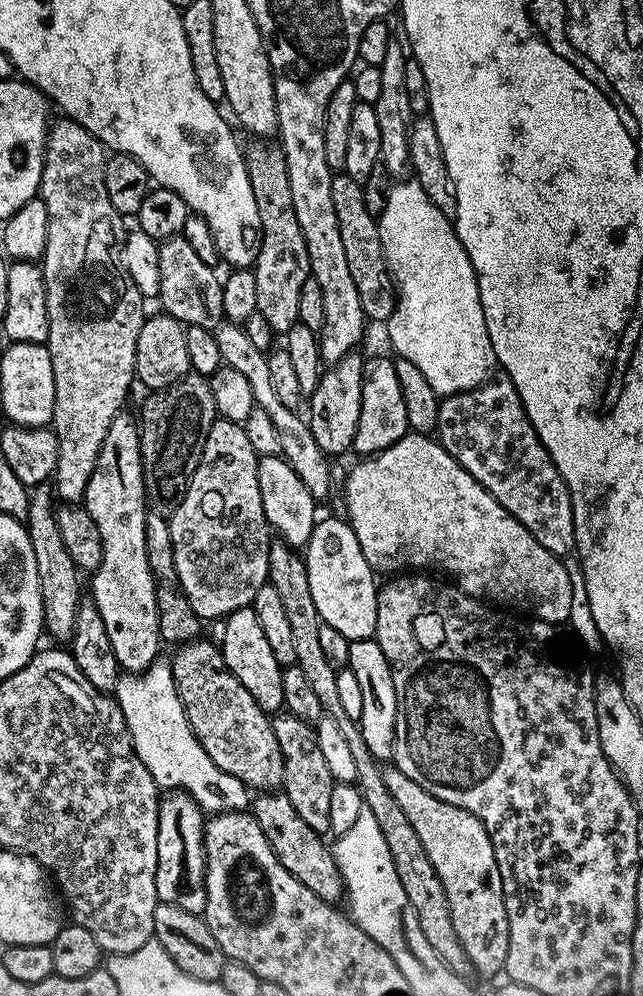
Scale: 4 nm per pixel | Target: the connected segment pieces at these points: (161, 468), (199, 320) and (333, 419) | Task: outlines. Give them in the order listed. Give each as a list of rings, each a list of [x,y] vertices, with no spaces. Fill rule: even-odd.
[[[189,374],[165,388],[147,393],[138,415],[140,461],[144,467],[144,495],[151,511],[171,516],[186,498],[188,483],[204,449],[204,436],[218,418],[209,377]]]
[[[183,235],[171,236],[163,241],[158,250],[158,266],[162,269],[162,286],[159,303],[164,303],[163,311],[187,326],[202,326],[215,330],[225,319],[223,312],[222,280],[216,277],[217,269],[202,262],[198,253],[186,242]]]
[[[353,350],[320,373],[320,381],[314,394],[307,397],[307,424],[313,432],[314,441],[324,452],[325,456],[335,458],[339,452],[348,452],[352,439],[358,430],[358,414],[362,414],[362,374],[364,373],[363,355]]]

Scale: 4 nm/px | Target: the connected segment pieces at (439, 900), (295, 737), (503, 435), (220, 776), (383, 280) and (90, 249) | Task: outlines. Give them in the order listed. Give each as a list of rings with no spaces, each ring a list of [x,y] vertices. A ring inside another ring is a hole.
[[[279,538],[273,539],[270,546],[268,583],[274,586],[274,590],[278,590],[288,621],[290,621],[290,631],[294,638],[295,667],[302,670],[302,675],[306,678],[308,685],[314,689],[318,702],[322,702],[327,716],[338,722],[339,729],[343,731],[347,745],[350,746],[357,771],[355,785],[360,790],[364,806],[370,810],[370,814],[374,814],[382,830],[382,838],[386,838],[390,858],[394,858],[394,871],[398,873],[398,882],[402,882],[402,890],[406,890],[406,898],[414,910],[414,918],[418,918],[418,927],[422,929],[422,935],[426,937],[426,942],[430,942],[434,954],[438,954],[438,958],[442,958],[442,962],[446,962],[450,970],[467,977],[473,971],[473,967],[466,958],[466,950],[462,950],[462,942],[458,942],[454,922],[450,922],[450,906],[446,902],[446,890],[442,890],[442,882],[438,874],[434,874],[434,865],[430,863],[430,858],[426,855],[426,849],[422,847],[422,841],[418,839],[414,826],[410,826],[410,818],[406,818],[394,794],[386,790],[381,765],[373,759],[370,750],[366,750],[366,742],[360,733],[359,723],[352,720],[350,714],[346,714],[342,701],[338,699],[338,678],[336,677],[338,669],[330,666],[320,644],[318,630],[322,621],[317,607],[314,606],[313,595],[310,594],[307,566],[301,553],[293,550]]]
[[[281,710],[271,717],[274,738],[278,738],[278,750],[282,750],[284,763],[283,795],[290,798],[290,806],[298,810],[298,818],[310,826],[310,830],[324,834],[330,826],[330,794],[334,783],[325,757],[318,747],[316,729],[313,725],[294,718],[287,710]]]
[[[489,378],[476,388],[441,399],[438,410],[438,426],[435,435],[440,445],[454,457],[487,492],[522,526],[526,526],[555,556],[565,557],[576,547],[572,496],[568,493],[562,474],[554,466],[550,454],[542,446],[526,410],[522,398],[507,378]]]
[[[157,658],[144,672],[121,675],[114,699],[126,718],[128,733],[138,758],[150,770],[157,789],[183,790],[196,799],[205,813],[243,812],[250,804],[250,790],[234,774],[226,774],[202,750],[193,734],[186,710],[178,698],[171,663]]]
[[[343,174],[333,175],[330,194],[334,197],[334,214],[338,214],[338,234],[342,234],[342,247],[346,253],[346,267],[350,270],[350,278],[354,278],[354,286],[358,290],[358,302],[362,302],[362,310],[369,321],[387,322],[396,308],[398,295],[392,278],[392,272],[382,250],[380,226],[374,212],[368,209],[368,200],[364,197],[365,185],[359,184],[354,178]]]
[[[60,118],[57,124],[55,121],[49,127],[38,196],[46,202],[48,215],[42,267],[46,282],[47,320],[50,322],[47,348],[52,358],[55,388],[51,425],[59,440],[52,484],[57,499],[65,504],[79,505],[83,501],[110,422],[121,413],[130,386],[135,383],[138,335],[146,319],[145,297],[124,264],[126,222],[114,206],[110,206],[110,198],[106,194],[105,159],[104,145],[80,124]]]

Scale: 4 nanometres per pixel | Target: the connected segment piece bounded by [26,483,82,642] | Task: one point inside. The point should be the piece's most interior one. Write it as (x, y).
(59, 578)

